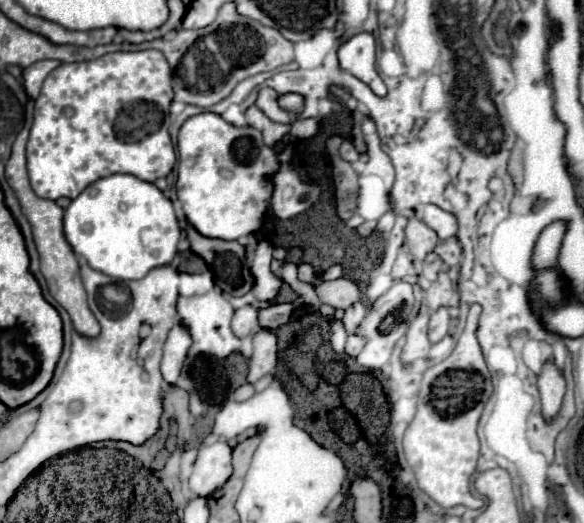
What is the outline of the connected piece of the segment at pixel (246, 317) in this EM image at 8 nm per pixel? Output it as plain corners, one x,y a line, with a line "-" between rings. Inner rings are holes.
243,306
235,312
231,330
237,338
247,338
251,330
257,328
257,310
253,306

